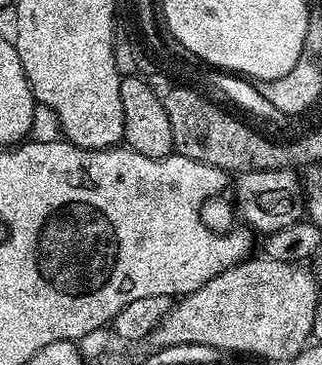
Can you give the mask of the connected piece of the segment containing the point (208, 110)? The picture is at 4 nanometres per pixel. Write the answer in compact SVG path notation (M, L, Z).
M163 77L146 79L151 89L161 99L161 107L165 107L165 115L169 115L169 127L173 131L174 152L180 153L194 161L212 165L236 175L243 172L277 171L278 169L292 169L293 163L289 157L281 157L275 151L274 136L266 132L258 133L250 129L246 120L240 119L234 112L228 111L222 104L202 97L195 89L186 84L174 88L167 84Z

